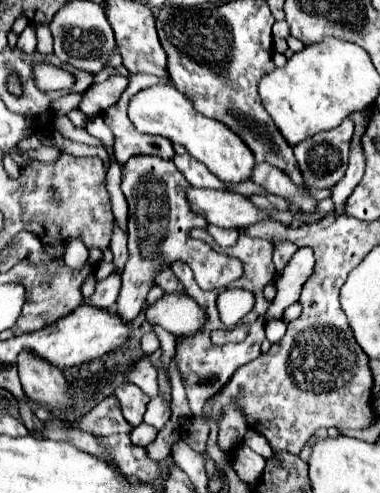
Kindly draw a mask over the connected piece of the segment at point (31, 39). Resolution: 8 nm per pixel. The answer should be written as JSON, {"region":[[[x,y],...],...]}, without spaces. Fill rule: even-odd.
{"region":[[[28,24],[24,28],[24,32],[18,36],[18,46],[24,52],[34,52],[36,48],[36,32],[34,32],[34,24]]]}

